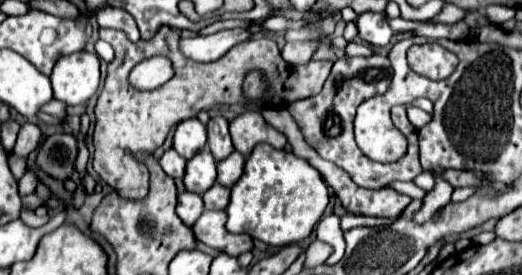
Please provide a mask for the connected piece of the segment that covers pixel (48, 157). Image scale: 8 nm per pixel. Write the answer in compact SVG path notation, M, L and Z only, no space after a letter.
M56 133L50 135L40 153L38 153L38 167L42 171L48 171L56 179L68 179L74 171L76 161L76 137L72 133Z

